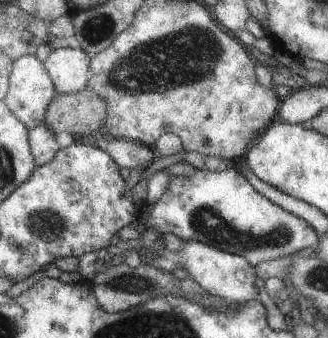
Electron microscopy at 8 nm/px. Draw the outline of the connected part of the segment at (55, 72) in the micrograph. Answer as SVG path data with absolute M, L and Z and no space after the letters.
M52 49L44 65L59 93L76 93L88 86L91 57L83 49Z

